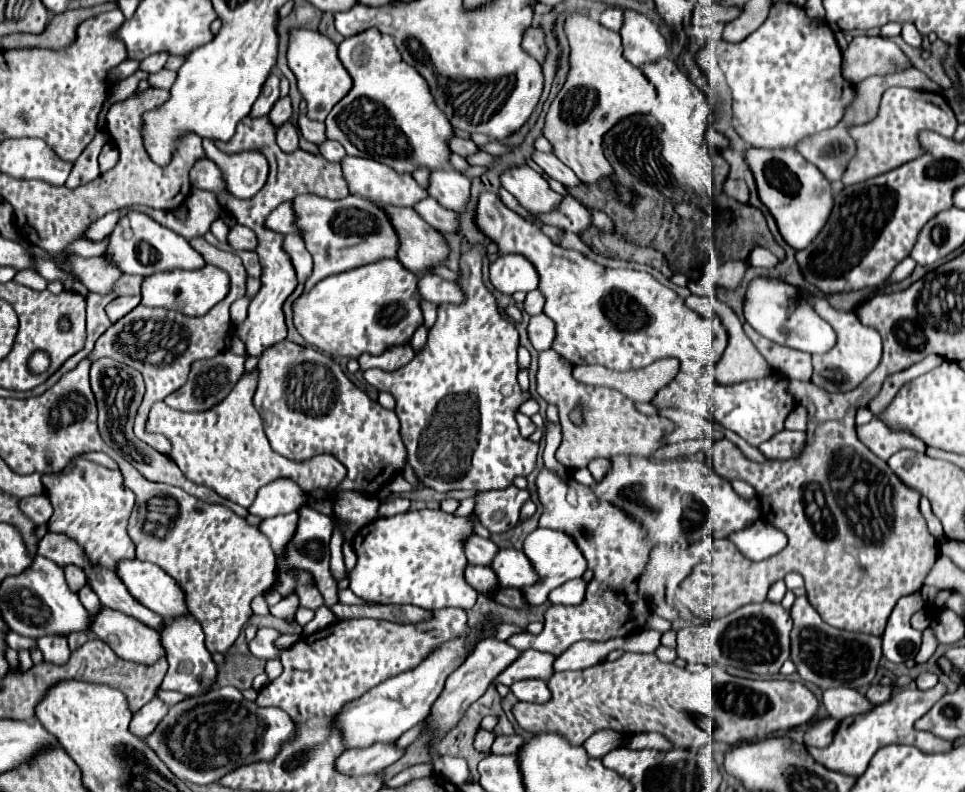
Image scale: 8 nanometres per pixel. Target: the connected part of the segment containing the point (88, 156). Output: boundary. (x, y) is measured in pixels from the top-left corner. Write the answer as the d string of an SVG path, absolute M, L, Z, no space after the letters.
M102 131L96 133L96 139L84 149L84 153L80 155L80 159L74 163L74 169L70 173L70 177L66 179L66 187L78 187L84 185L88 181L94 181L100 175L98 169L98 155L102 151L102 147L108 143L106 135Z

